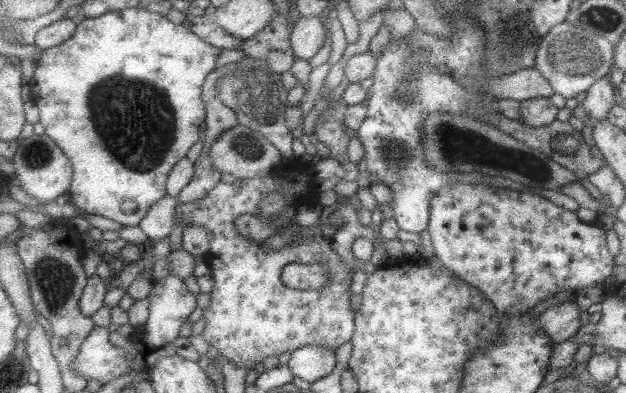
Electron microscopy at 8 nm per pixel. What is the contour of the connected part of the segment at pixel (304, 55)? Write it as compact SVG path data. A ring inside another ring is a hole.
M300 17L293 26L291 39L296 57L309 61L324 46L326 40L326 31L320 17Z

